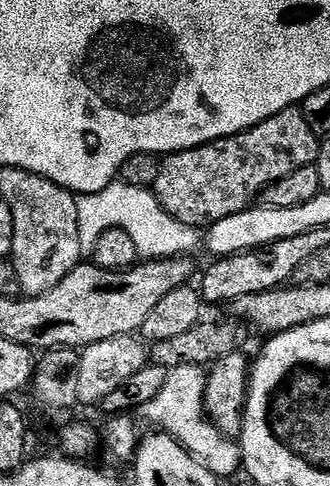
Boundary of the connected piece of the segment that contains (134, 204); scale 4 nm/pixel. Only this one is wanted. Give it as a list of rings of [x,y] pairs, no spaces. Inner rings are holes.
[[[115,180],[107,188],[94,194],[82,194],[77,198],[79,212],[79,244],[82,251],[92,251],[95,240],[111,228],[120,228],[135,240],[135,248],[142,259],[180,258],[192,255],[197,246],[198,227],[188,226],[171,216],[159,204],[152,189],[144,186],[128,186]]]

